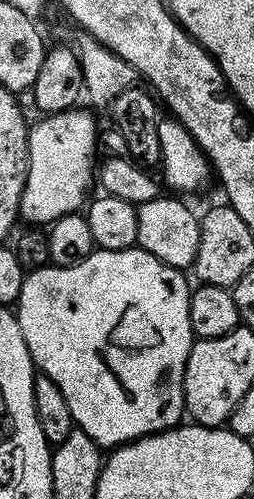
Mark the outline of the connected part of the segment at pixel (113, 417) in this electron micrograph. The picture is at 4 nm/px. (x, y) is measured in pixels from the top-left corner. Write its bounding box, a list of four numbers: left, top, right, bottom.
[17,249,193,449]

